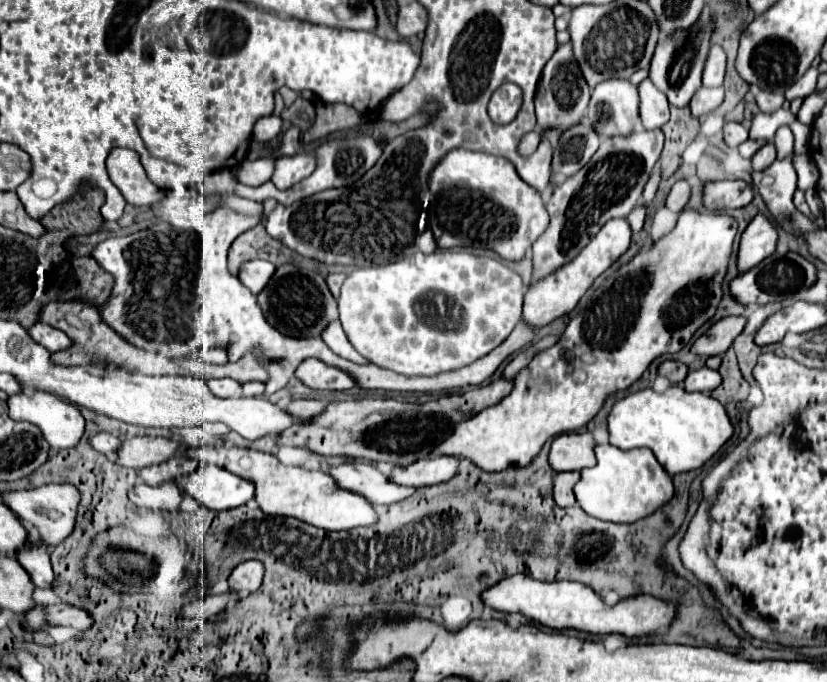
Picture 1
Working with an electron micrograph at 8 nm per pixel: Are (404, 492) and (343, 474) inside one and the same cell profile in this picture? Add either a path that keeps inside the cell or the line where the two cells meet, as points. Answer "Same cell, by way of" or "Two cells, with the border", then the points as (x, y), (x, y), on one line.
Same cell, by way of (369, 482)

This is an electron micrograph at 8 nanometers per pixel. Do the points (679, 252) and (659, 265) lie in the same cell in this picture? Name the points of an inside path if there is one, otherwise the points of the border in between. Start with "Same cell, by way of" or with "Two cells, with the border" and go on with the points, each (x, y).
Same cell, by way of (669, 257)

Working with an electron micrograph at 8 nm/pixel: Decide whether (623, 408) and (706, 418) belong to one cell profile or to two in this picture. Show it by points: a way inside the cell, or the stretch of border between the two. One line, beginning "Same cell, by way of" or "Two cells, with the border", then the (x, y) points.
Same cell, by way of (666, 420)

